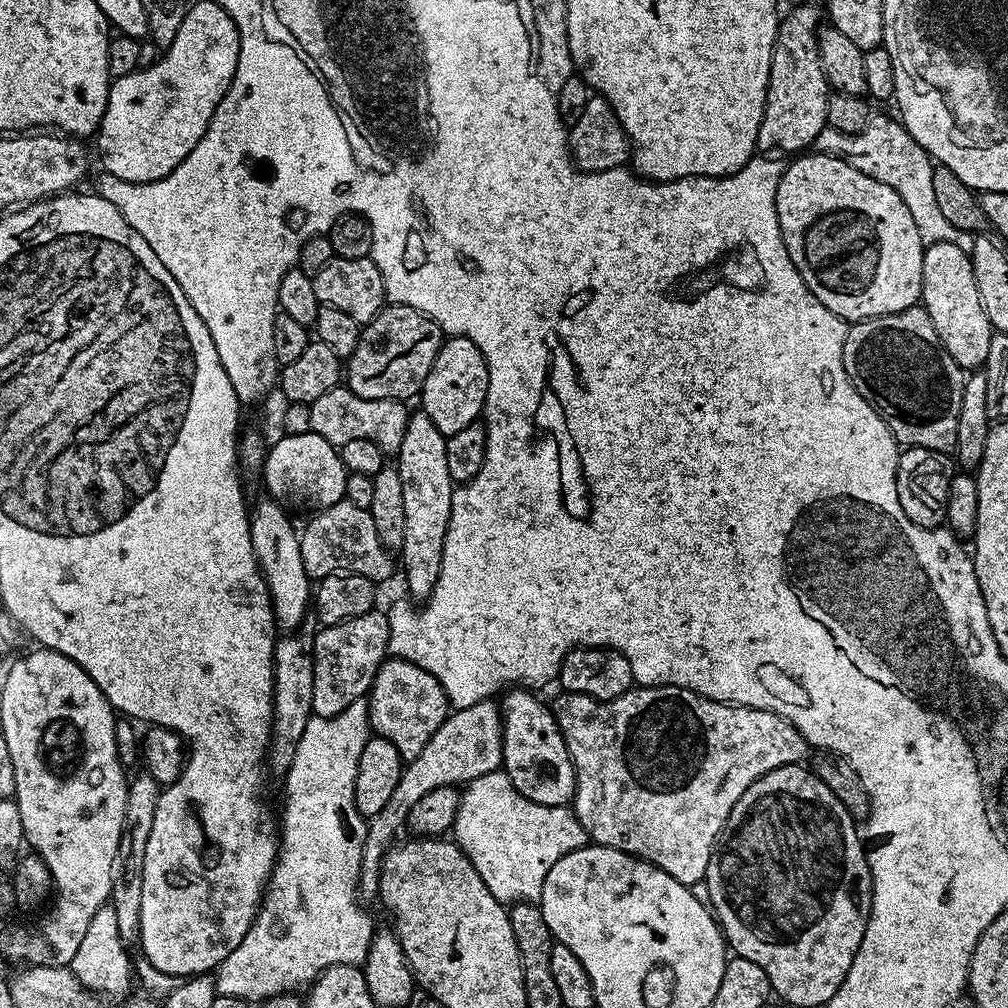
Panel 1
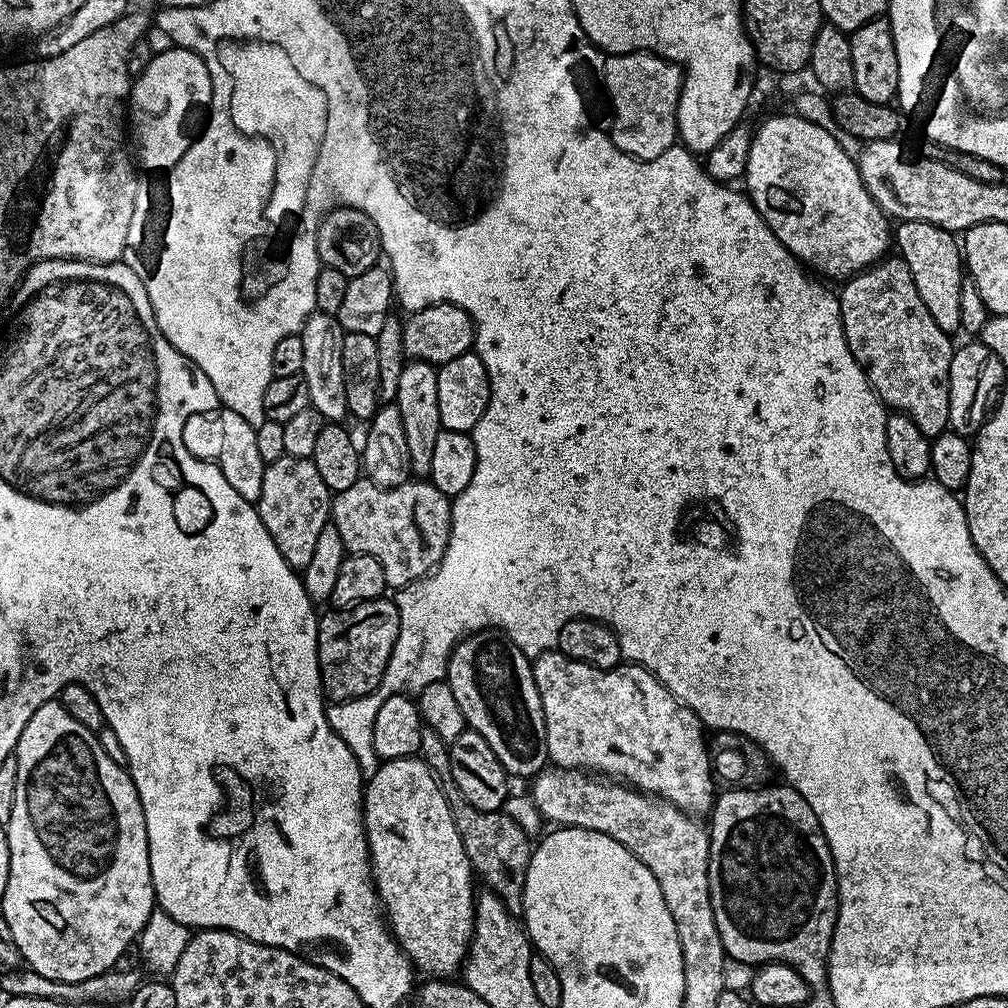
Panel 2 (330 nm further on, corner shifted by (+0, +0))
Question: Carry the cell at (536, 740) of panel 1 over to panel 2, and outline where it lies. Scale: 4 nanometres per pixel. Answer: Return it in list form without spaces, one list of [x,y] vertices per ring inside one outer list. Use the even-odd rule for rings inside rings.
[[[474,632],[459,640],[448,659],[446,682],[462,706],[465,725],[490,742],[509,777],[535,778],[549,763],[542,698],[534,682],[532,660],[503,632]]]

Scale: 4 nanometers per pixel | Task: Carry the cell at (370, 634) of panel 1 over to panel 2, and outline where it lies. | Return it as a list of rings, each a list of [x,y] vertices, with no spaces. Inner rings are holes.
[[[392,598],[362,602],[350,608],[328,610],[325,616],[323,613],[318,620],[318,662],[320,663],[320,683],[325,697],[332,702],[357,700],[360,696],[374,691],[386,670],[399,629],[400,615],[396,609],[395,599]]]

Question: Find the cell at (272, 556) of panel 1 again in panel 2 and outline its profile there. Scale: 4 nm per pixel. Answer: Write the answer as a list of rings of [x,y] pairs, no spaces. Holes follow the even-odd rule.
[[[226,407],[215,408],[209,412],[199,412],[194,414],[186,422],[184,434],[187,437],[188,449],[199,460],[210,460],[219,464],[226,482],[242,494],[242,498],[253,502],[260,499],[262,494],[262,474],[266,467],[262,454],[258,454],[258,438],[256,429],[246,422],[234,410]]]

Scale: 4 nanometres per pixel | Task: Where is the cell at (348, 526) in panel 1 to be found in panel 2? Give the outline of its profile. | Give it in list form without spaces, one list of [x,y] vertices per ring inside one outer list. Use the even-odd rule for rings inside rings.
[[[361,478],[358,482],[354,482],[354,486],[350,486],[350,490],[342,490],[341,492],[335,493],[332,501],[332,511],[330,513],[330,523],[336,527],[338,534],[342,534],[342,542],[349,553],[378,558],[378,562],[386,574],[388,588],[399,590],[406,587],[407,584],[413,584],[415,580],[421,580],[422,577],[429,575],[435,569],[436,565],[440,563],[442,557],[444,557],[444,551],[448,545],[450,530],[452,529],[452,500],[446,494],[442,494],[442,490],[438,490],[424,478],[410,478],[404,484],[399,484],[393,488],[379,488],[373,480]]]

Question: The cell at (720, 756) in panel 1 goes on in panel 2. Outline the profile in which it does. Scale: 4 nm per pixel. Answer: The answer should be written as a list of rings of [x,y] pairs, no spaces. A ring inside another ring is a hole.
[[[559,650],[535,657],[532,660],[532,673],[542,698],[548,759],[555,767],[587,770],[623,782],[649,796],[665,800],[693,818],[704,818],[711,813],[714,777],[710,744],[706,736],[704,740],[705,729],[700,717],[681,704],[654,673],[647,672],[641,664],[631,662],[621,662],[618,667],[603,672],[589,664],[571,660]]]

